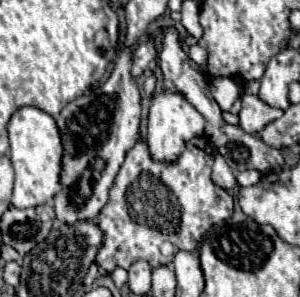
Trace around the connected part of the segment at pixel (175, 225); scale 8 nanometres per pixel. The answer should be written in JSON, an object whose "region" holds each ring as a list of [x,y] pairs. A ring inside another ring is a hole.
{"region":[[[140,140],[128,154],[116,176],[110,200],[98,216],[104,230],[104,242],[96,262],[106,272],[114,268],[128,270],[136,260],[146,260],[152,268],[170,266],[180,250],[196,250],[202,236],[214,226],[226,222],[234,212],[232,196],[210,180],[214,154],[188,144],[184,154],[172,162],[154,162],[148,146]]]}

